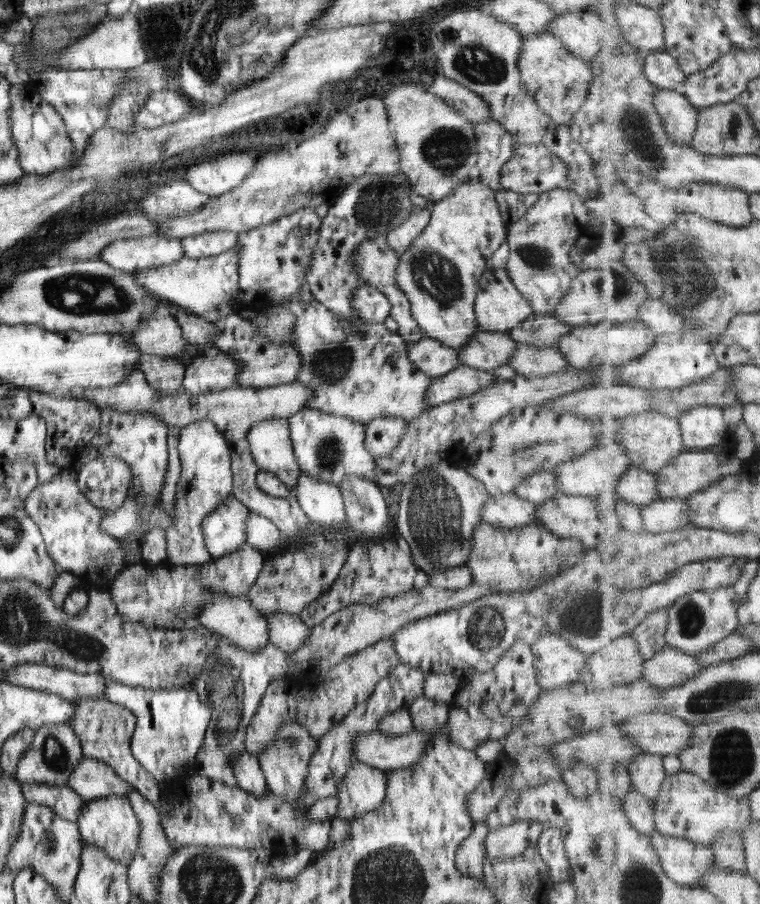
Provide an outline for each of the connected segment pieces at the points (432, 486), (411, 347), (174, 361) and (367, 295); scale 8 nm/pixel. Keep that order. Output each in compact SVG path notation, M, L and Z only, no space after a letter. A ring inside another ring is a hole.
M448 459L423 468L403 484L396 527L410 545L413 563L419 573L436 574L467 564L473 549L472 535L483 522L481 514L489 497L484 484Z
M426 332L419 340L407 342L407 354L412 364L431 379L448 375L448 372L460 365L453 348L430 338Z
M141 351L141 368L139 369L152 389L161 394L175 394L182 390L185 366L181 358L160 357Z
M362 285L354 293L352 308L356 314L366 323L384 323L386 317L390 316L390 300L384 296L377 288L369 285Z

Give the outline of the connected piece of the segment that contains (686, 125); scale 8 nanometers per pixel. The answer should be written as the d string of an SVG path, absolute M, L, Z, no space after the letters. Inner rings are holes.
M661 89L657 92L656 104L672 140L691 146L701 125L700 108L685 95L684 90Z

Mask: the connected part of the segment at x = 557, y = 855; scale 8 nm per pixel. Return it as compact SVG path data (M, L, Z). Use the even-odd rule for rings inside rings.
M557 826L544 828L537 840L536 847L550 872L549 875L553 882L560 882L560 880L570 880L572 882L570 866L565 854L564 839Z

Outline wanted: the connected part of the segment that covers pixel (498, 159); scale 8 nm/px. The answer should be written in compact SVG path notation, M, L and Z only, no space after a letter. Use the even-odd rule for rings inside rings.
M493 119L472 123L475 124L479 152L475 179L495 193L499 192L504 189L501 170L514 154L515 137Z

